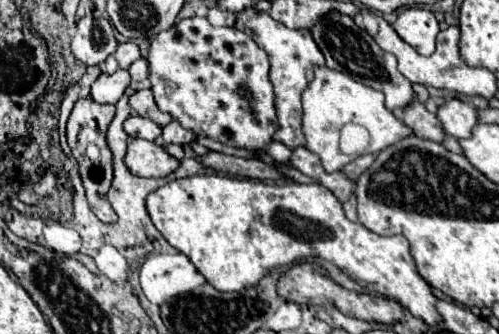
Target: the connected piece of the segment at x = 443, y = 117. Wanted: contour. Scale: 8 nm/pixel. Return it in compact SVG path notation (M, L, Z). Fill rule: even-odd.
M449 98L445 100L439 110L437 110L437 120L441 122L443 130L447 136L453 136L457 140L469 138L469 130L473 130L473 126L477 124L475 118L475 108L457 100L457 98Z

